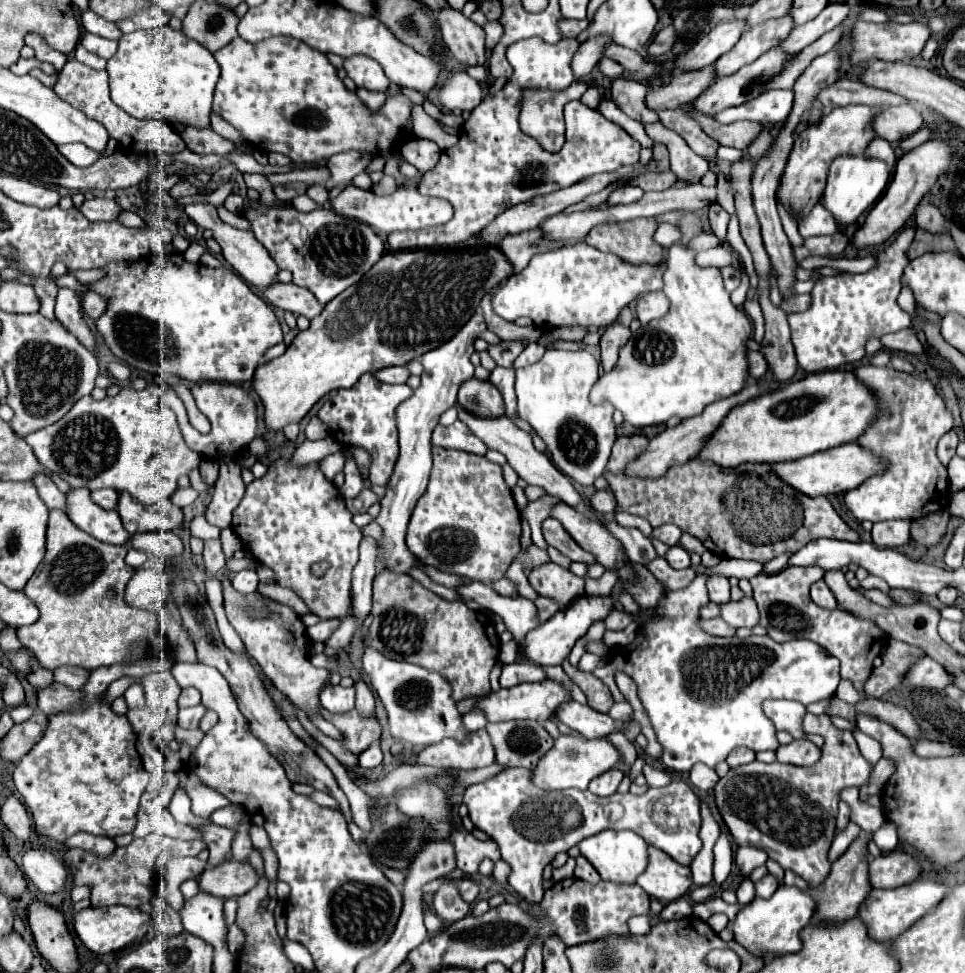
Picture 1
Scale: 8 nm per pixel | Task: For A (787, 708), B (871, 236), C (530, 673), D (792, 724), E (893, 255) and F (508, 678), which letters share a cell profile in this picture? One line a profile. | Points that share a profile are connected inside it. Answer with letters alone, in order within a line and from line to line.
A D
B
C F
E

